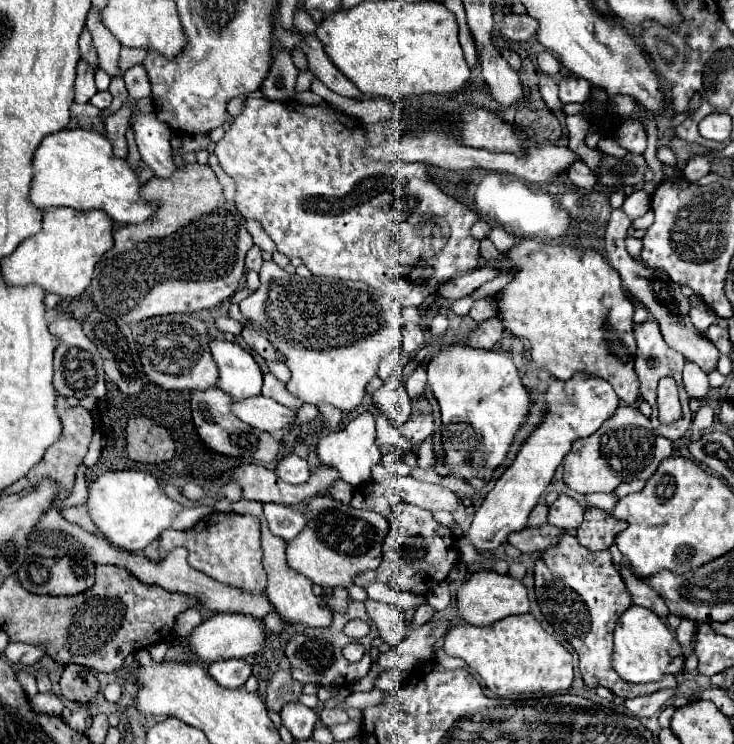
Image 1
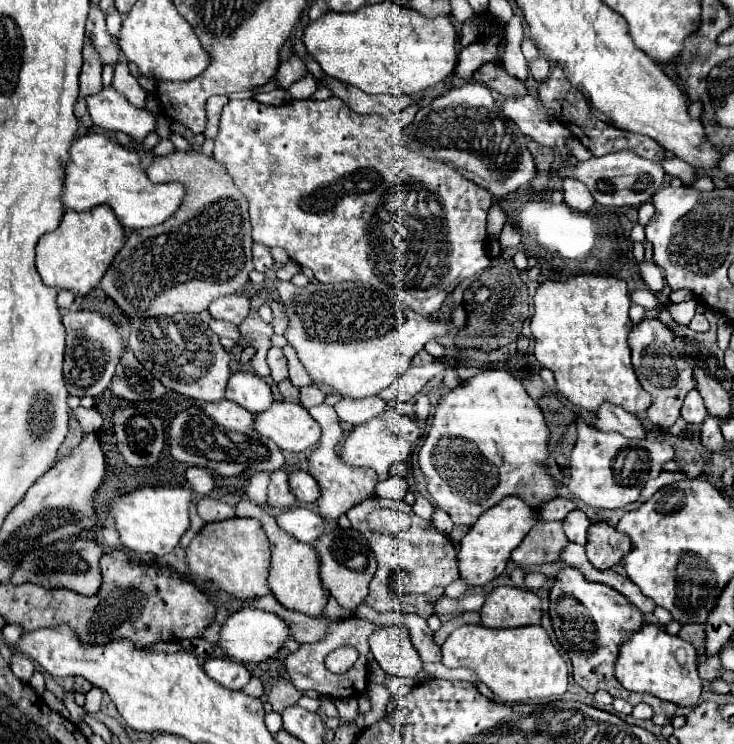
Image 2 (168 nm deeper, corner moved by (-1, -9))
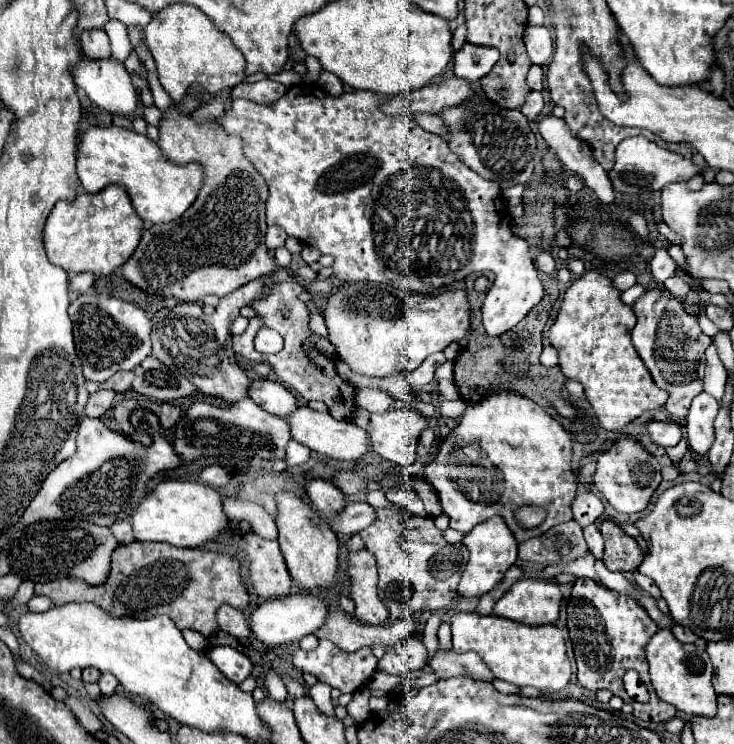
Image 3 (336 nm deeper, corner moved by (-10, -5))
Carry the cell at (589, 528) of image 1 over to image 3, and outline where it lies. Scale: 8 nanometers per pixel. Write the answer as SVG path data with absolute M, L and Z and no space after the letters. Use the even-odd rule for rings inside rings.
M603 521L601 535L605 539L603 563L609 571L633 571L643 561L637 539L629 537L617 523Z

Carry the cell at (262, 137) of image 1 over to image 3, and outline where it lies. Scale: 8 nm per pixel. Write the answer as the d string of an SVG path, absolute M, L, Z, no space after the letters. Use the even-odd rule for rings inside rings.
M303 83L289 87L289 91L275 103L261 105L253 103L247 99L233 99L231 111L223 119L223 129L229 135L239 135L243 141L243 153L245 157L255 165L255 169L263 175L267 187L269 187L269 199L267 199L267 225L277 225L287 231L289 237L299 239L305 245L311 245L321 251L321 255L331 255L335 259L333 263L333 275L339 281L373 281L373 283L389 283L399 289L415 291L415 293L433 293L443 287L449 287L455 281L463 281L471 273L479 271L493 271L495 281L485 297L483 303L483 327L489 335L499 337L513 329L543 297L543 283L537 277L537 269L533 265L533 253L529 251L527 241L511 233L511 217L507 213L505 199L501 195L501 189L497 183L483 179L475 171L471 171L455 153L451 153L447 141L443 141L439 135L433 135L419 127L413 119L413 115L383 115L379 111L379 101L381 95L375 95L373 91L353 91L353 93L343 93L339 97L333 97L325 93L319 85L315 83Z

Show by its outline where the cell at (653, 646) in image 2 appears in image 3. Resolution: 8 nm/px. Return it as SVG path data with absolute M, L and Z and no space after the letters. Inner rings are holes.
M659 629L649 639L645 655L649 663L651 683L659 699L675 705L681 713L687 713L687 715L705 715L705 717L715 715L717 695L711 685L713 667L711 667L711 659L707 651L699 649L697 645L679 643L669 629Z

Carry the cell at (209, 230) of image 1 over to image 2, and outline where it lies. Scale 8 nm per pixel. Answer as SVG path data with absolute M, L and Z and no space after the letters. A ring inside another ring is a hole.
M196 149L192 151L172 151L164 157L154 157L146 169L154 183L180 181L186 185L186 197L180 209L162 225L132 231L114 257L110 269L100 281L104 293L116 301L116 305L132 319L154 317L154 315L174 315L174 313L202 313L208 305L222 295L238 293L248 283L248 275L254 269L252 263L252 235L248 201L234 185L234 179L222 163L208 157Z

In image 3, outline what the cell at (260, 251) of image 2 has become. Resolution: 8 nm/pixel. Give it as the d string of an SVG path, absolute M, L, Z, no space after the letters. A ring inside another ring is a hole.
M269 227L267 237L265 237L265 245L269 251L275 251L277 247L283 247L285 239L287 239L287 233L281 227Z

